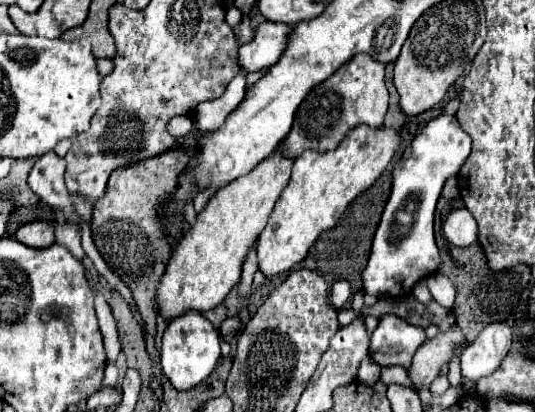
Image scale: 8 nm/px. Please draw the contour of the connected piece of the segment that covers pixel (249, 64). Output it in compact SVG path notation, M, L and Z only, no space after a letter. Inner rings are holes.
M264 21L262 25L258 25L252 41L238 49L238 59L242 69L260 71L274 65L282 55L290 31L292 27L286 23Z

